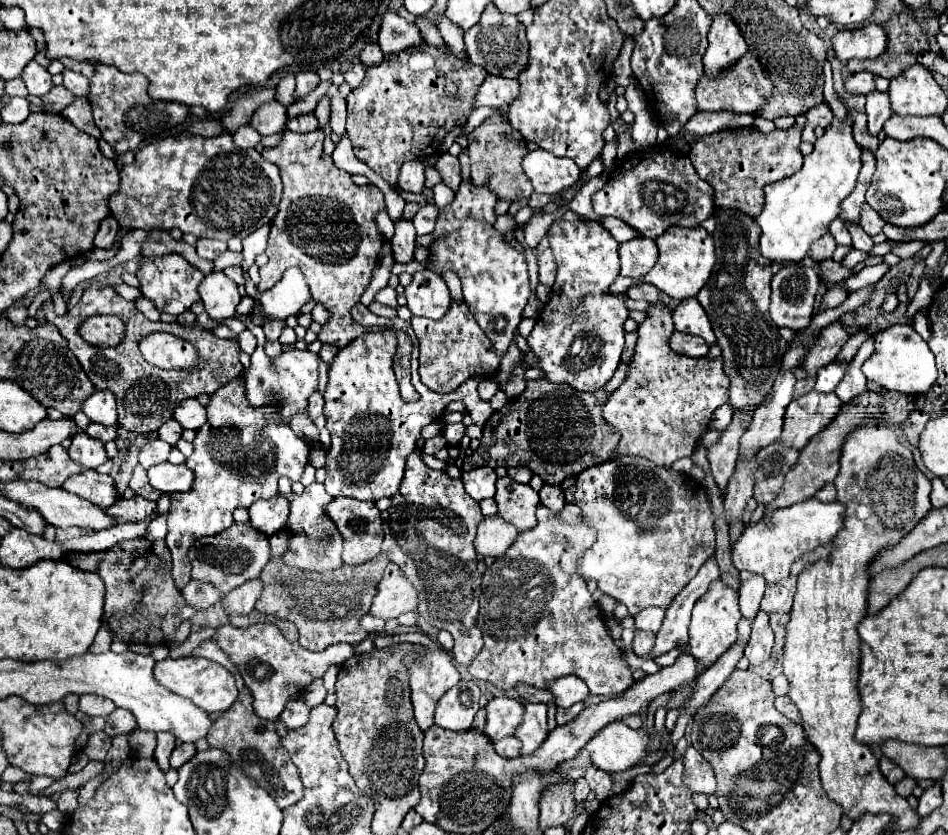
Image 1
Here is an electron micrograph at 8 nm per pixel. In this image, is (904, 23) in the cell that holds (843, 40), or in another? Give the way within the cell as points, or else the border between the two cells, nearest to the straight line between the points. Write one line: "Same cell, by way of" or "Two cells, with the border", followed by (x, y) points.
Two cells, with the border (846, 64), (852, 59), (875, 59), (884, 53), (887, 47), (887, 37), (881, 25)

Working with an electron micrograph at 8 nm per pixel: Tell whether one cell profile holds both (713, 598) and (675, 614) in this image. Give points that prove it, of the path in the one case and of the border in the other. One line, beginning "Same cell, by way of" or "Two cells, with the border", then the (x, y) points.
Two cells, with the border (686, 651), (689, 643), (692, 609), (696, 601), (699, 601), (700, 597), (704, 596), (708, 587), (720, 578)

